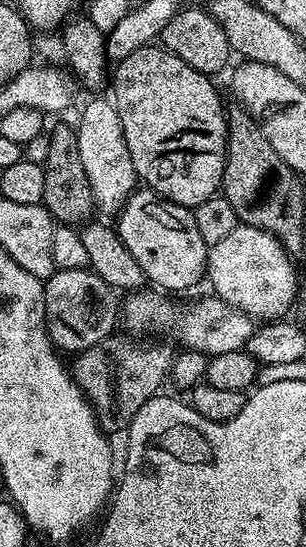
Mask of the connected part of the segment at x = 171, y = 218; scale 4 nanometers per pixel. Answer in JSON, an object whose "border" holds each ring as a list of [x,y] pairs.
{"border":[[[143,186],[132,192],[117,213],[117,231],[121,242],[137,258],[144,277],[151,280],[156,289],[164,293],[183,292],[191,288],[207,271],[209,245],[197,230],[195,213],[192,209],[169,202],[150,188]]]}

